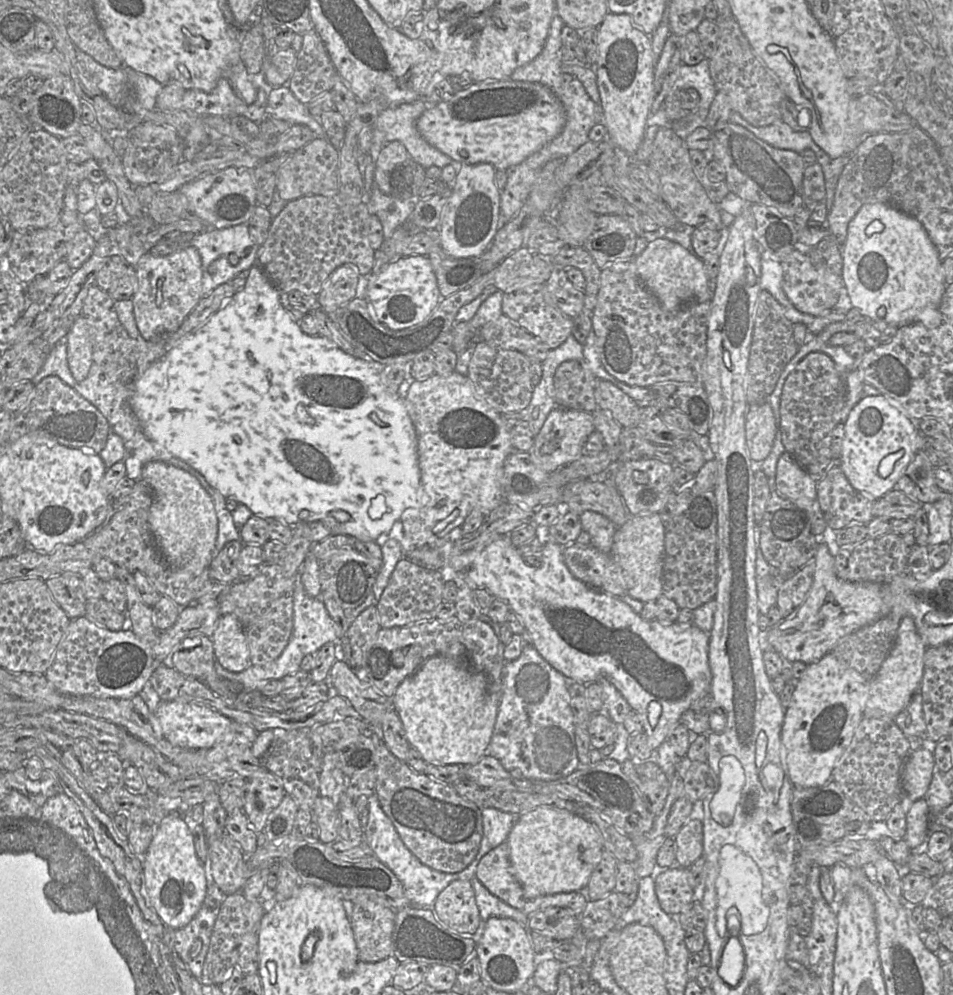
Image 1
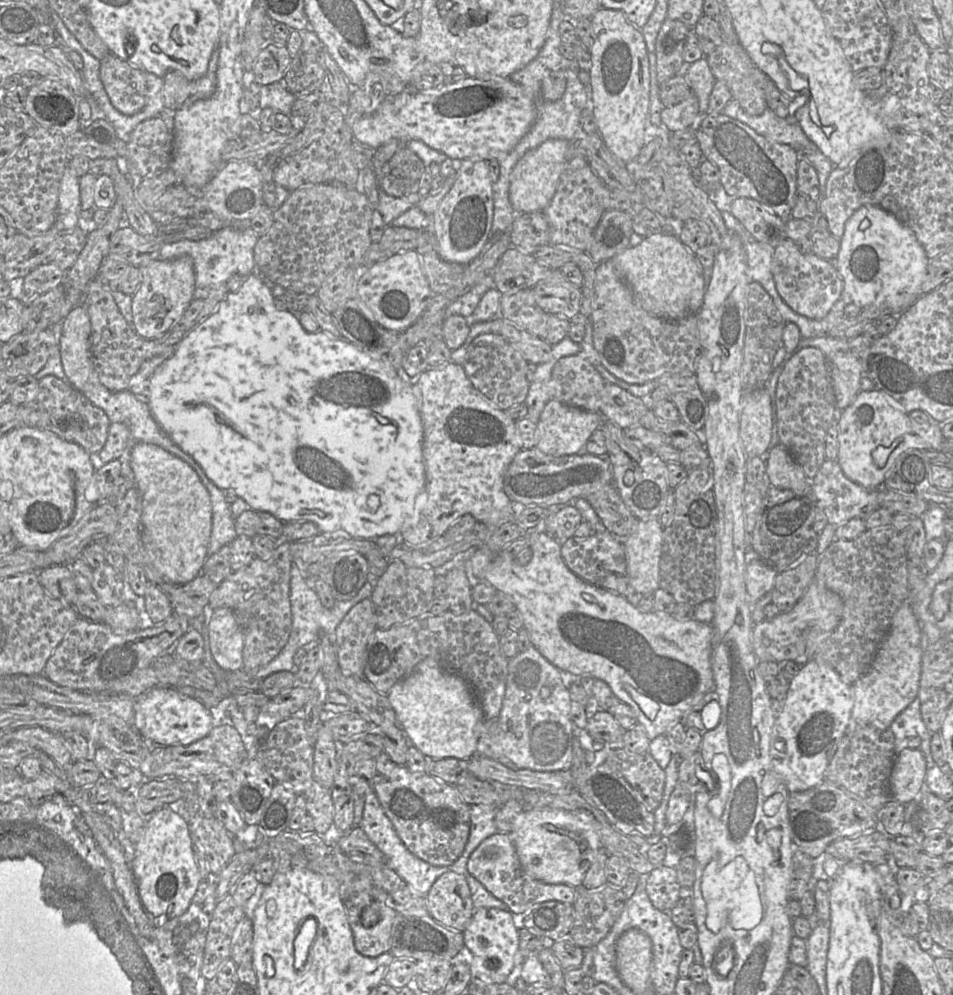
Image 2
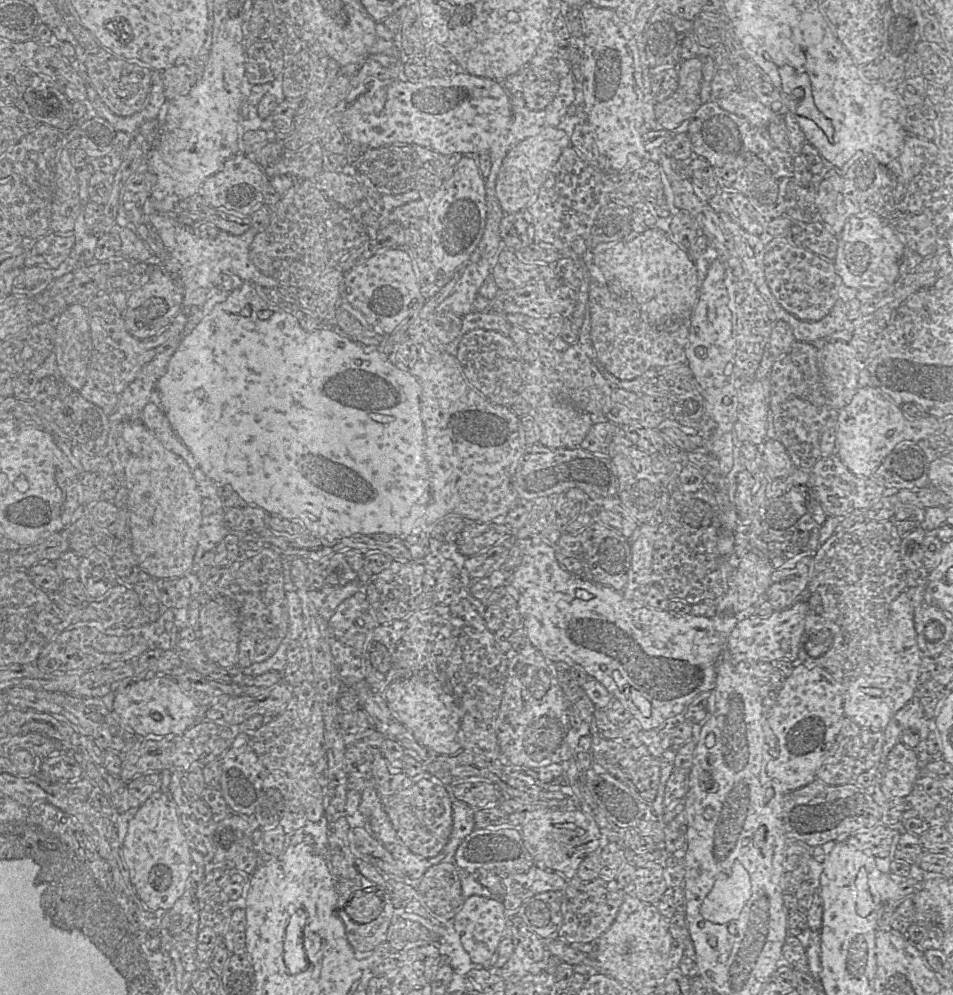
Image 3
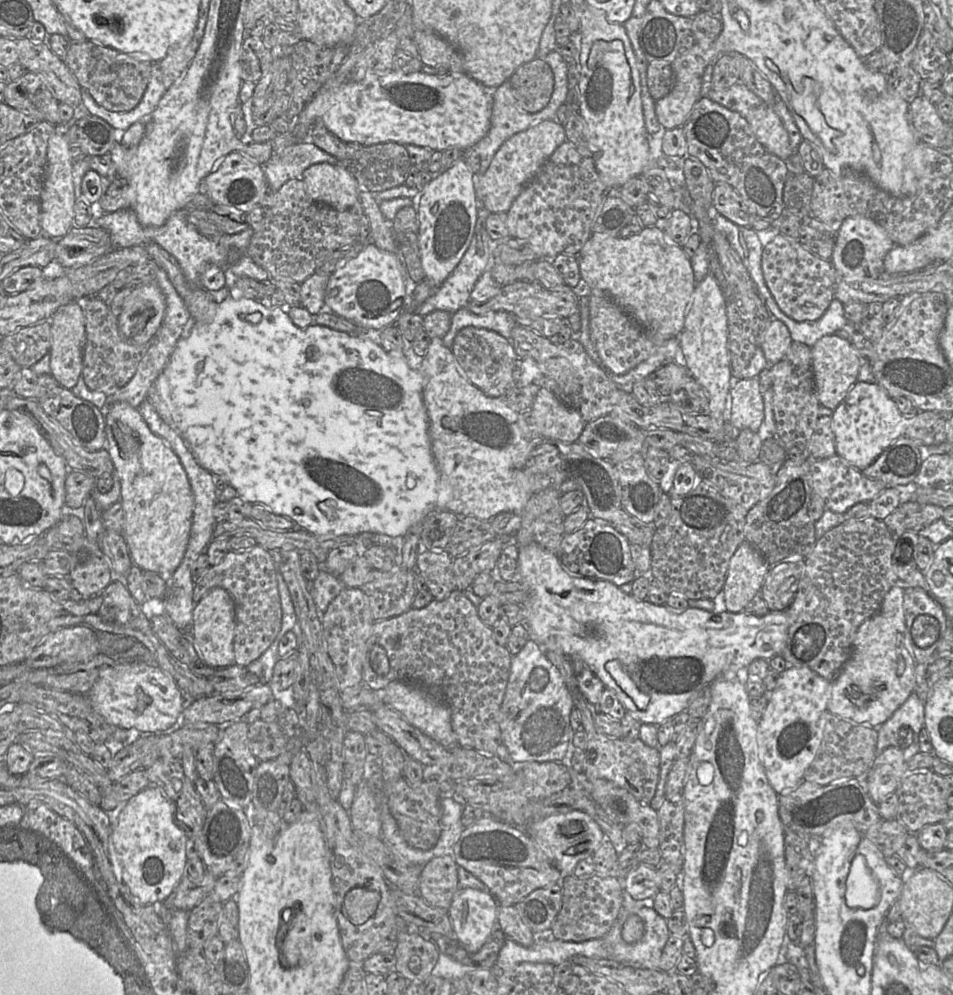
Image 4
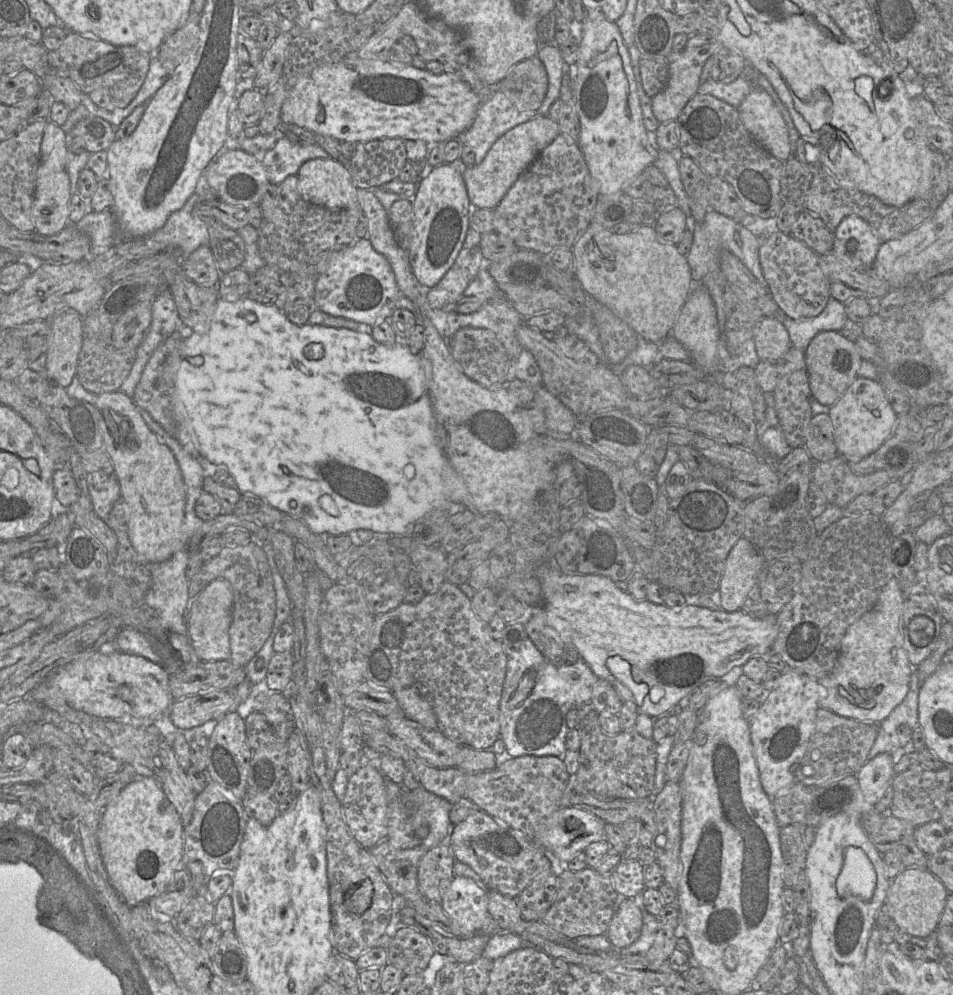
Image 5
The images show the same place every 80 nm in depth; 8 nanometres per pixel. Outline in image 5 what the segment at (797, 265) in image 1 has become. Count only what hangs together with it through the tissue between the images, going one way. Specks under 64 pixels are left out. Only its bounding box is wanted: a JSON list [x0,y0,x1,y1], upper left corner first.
[759,231,831,320]

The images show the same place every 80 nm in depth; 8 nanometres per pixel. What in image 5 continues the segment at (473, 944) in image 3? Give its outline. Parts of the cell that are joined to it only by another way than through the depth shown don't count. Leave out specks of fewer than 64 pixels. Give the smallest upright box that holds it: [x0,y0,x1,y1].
[440,878,492,938]

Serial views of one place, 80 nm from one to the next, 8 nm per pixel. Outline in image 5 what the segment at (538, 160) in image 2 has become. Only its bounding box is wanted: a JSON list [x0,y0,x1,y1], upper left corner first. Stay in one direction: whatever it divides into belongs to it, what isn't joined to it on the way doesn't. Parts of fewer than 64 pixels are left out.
[463,115,559,209]

